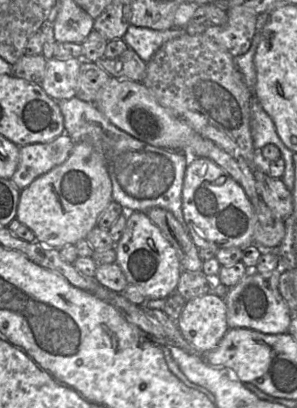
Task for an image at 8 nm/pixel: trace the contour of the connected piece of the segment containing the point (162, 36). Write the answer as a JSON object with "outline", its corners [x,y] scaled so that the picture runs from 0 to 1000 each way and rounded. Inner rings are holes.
{"outline":[[[438,61],[414,98],[431,118],[444,118],[488,154],[498,154],[549,108],[623,81],[630,78],[620,66],[535,76]]]}

